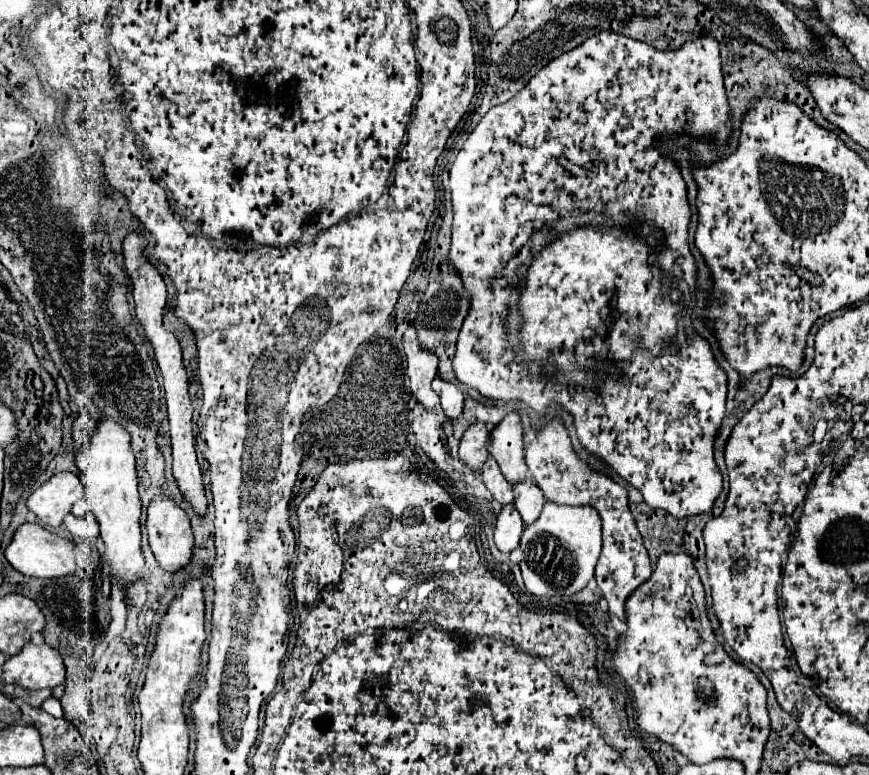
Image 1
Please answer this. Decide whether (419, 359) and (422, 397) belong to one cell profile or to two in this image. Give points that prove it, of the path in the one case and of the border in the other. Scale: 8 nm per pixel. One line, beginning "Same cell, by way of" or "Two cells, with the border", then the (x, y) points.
Same cell, by way of (424, 378)

